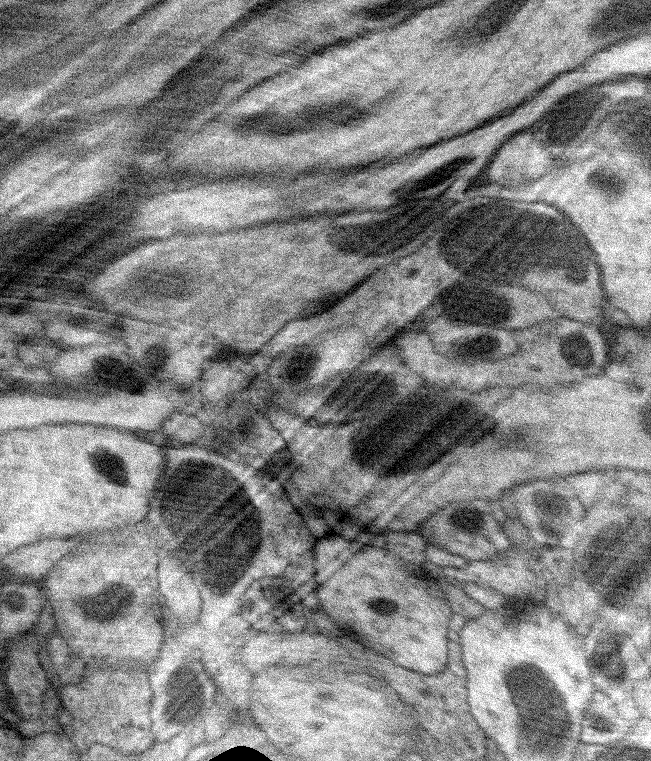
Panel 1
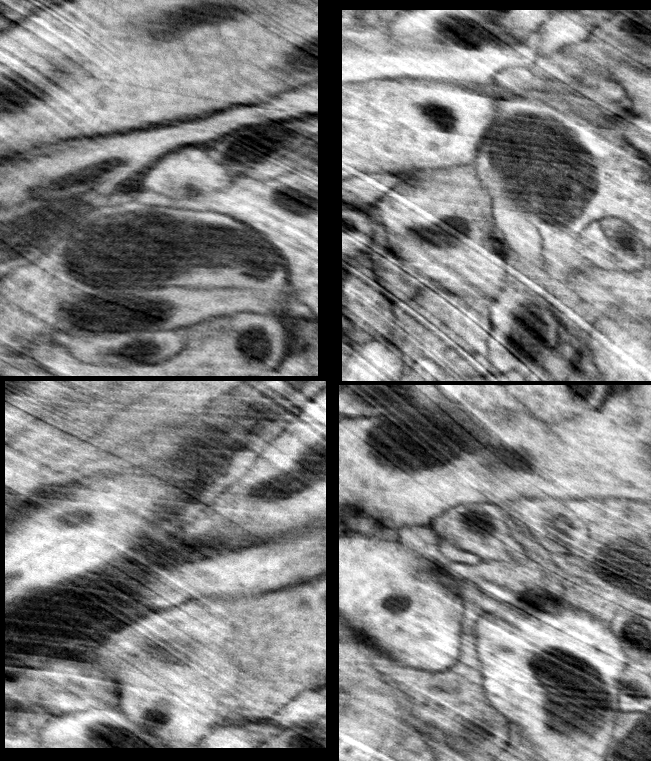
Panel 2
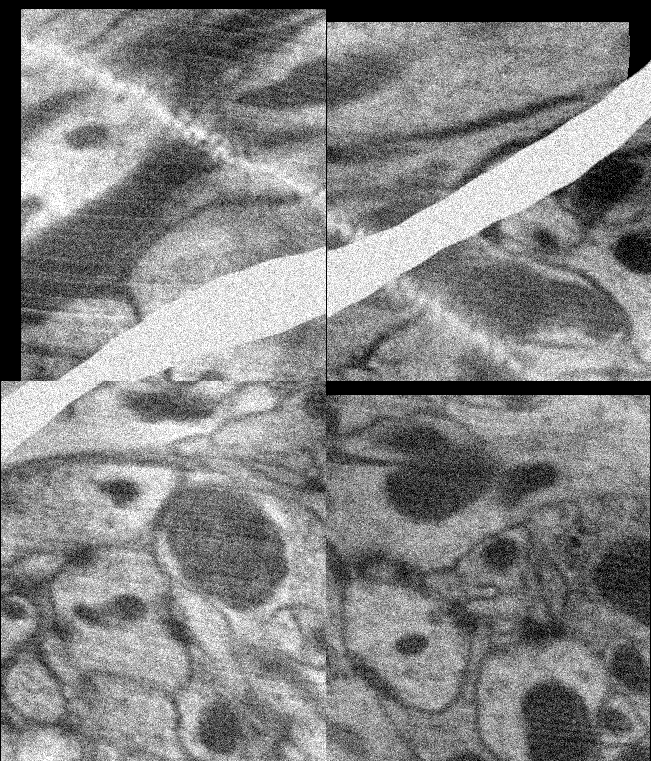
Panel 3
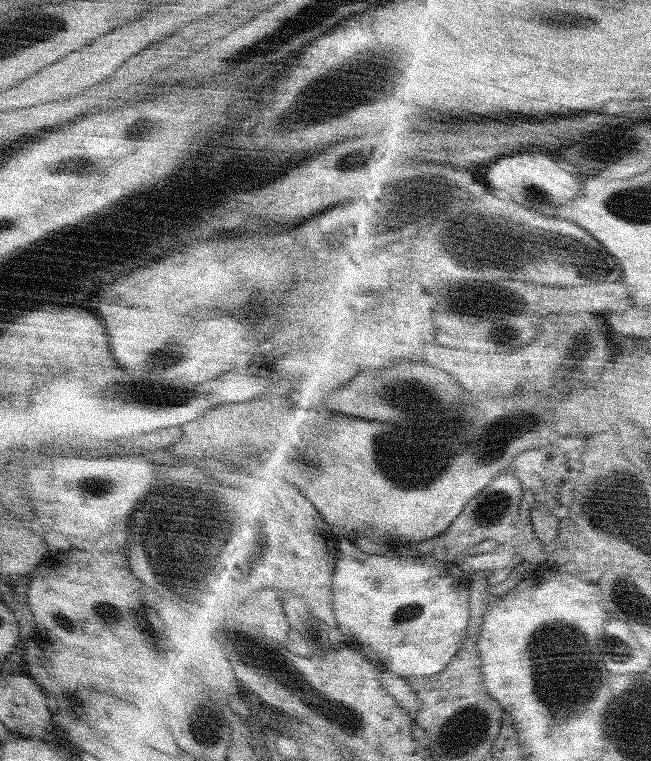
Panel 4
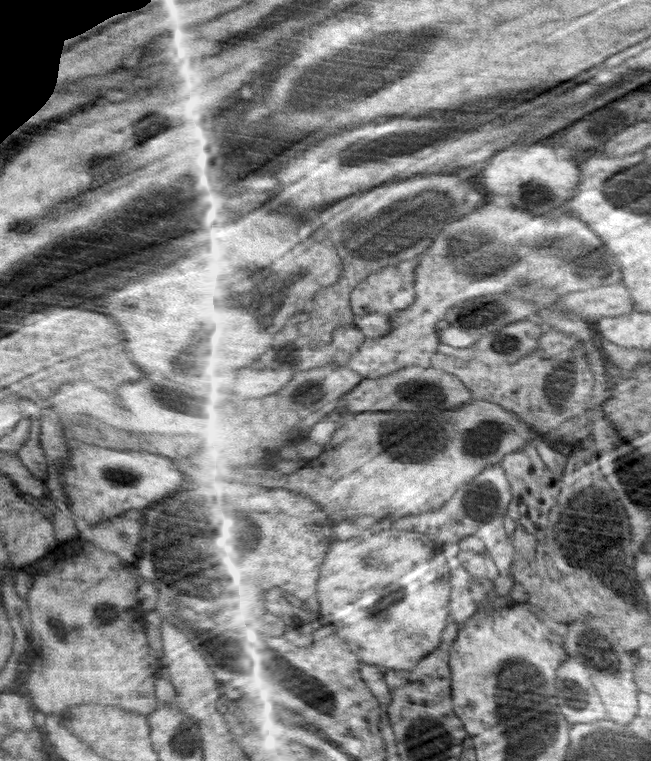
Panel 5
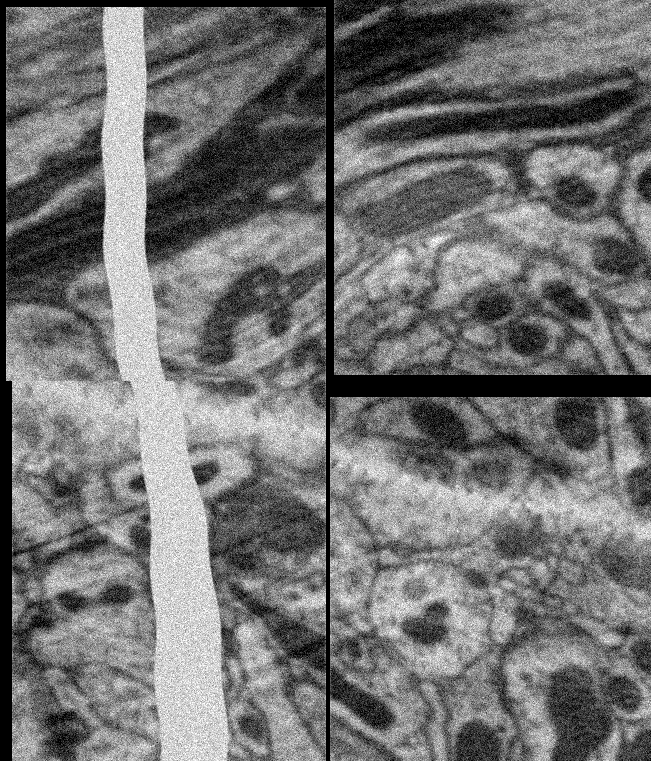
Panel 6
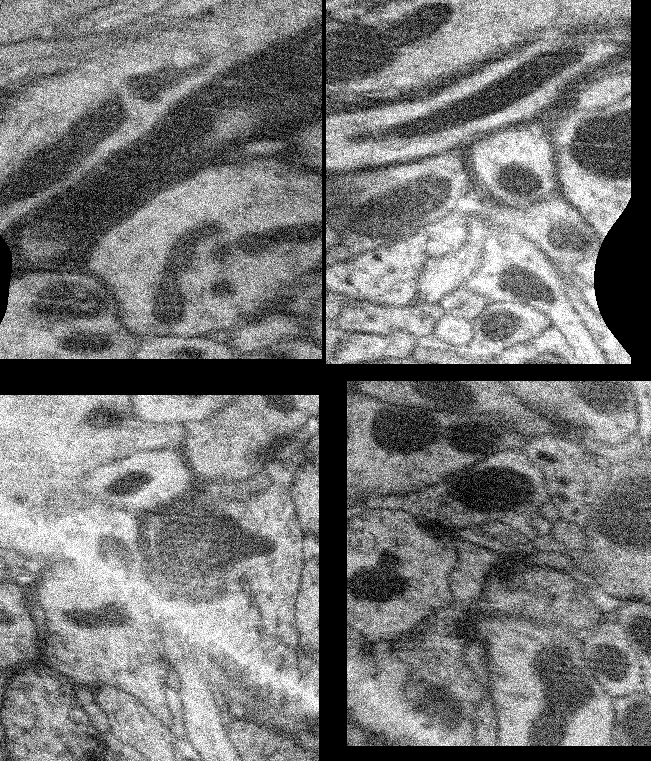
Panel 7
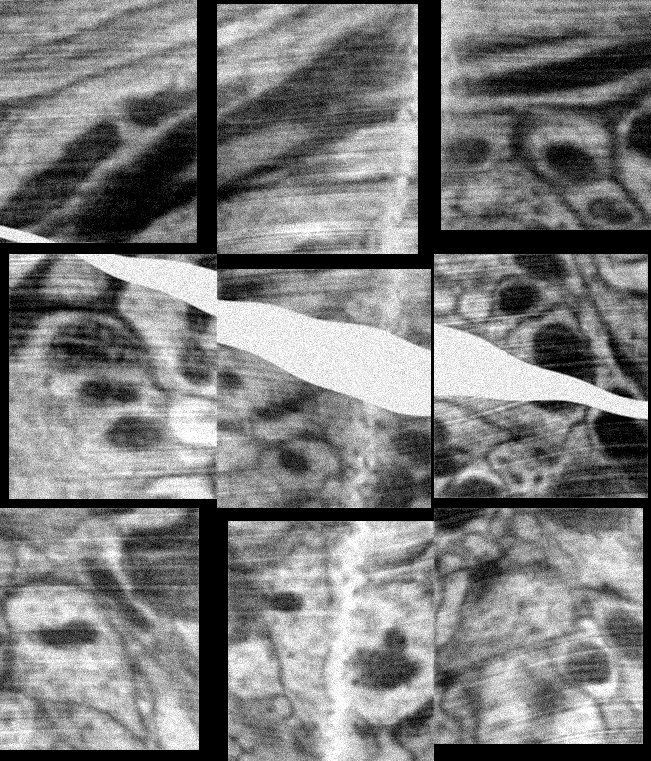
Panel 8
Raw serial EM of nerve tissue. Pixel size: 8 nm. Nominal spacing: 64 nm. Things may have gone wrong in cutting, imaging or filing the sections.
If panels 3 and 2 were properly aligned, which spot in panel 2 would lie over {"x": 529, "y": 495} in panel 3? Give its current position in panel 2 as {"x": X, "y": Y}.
{"x": 504, "y": 477}

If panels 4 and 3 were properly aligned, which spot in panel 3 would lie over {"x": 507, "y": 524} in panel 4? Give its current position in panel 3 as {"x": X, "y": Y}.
{"x": 514, "y": 576}

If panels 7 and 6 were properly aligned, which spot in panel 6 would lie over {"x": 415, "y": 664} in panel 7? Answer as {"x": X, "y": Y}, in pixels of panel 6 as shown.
{"x": 458, "y": 709}

